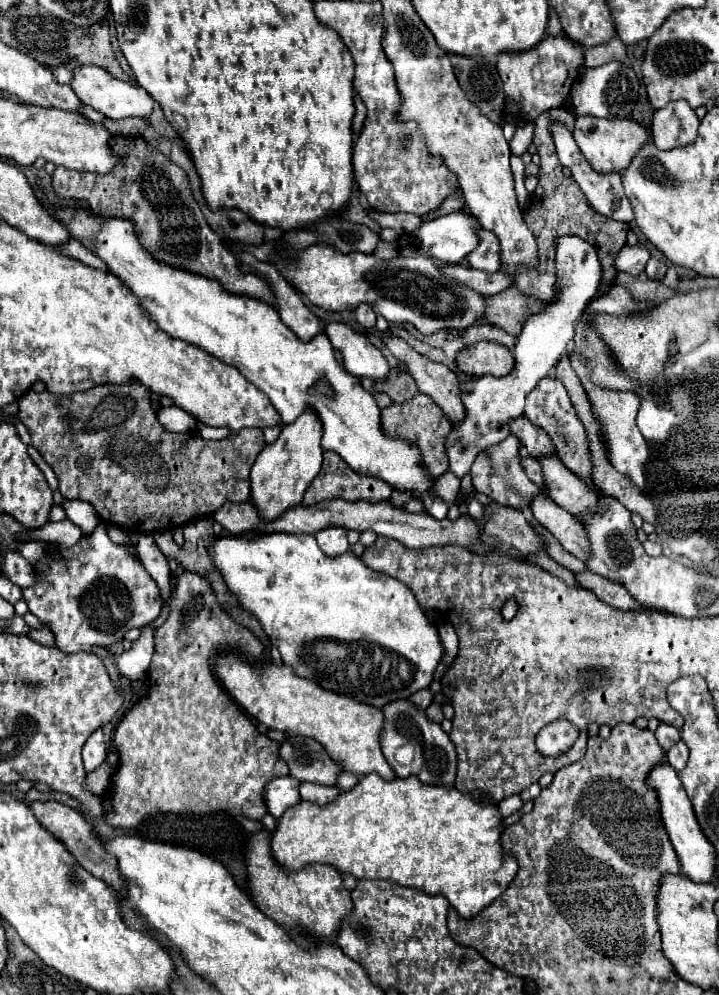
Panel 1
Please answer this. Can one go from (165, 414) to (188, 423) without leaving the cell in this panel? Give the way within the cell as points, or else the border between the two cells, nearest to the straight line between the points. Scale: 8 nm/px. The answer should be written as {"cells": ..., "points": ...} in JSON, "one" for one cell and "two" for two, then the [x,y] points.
{"cells":"one","points":[[177,418]]}

